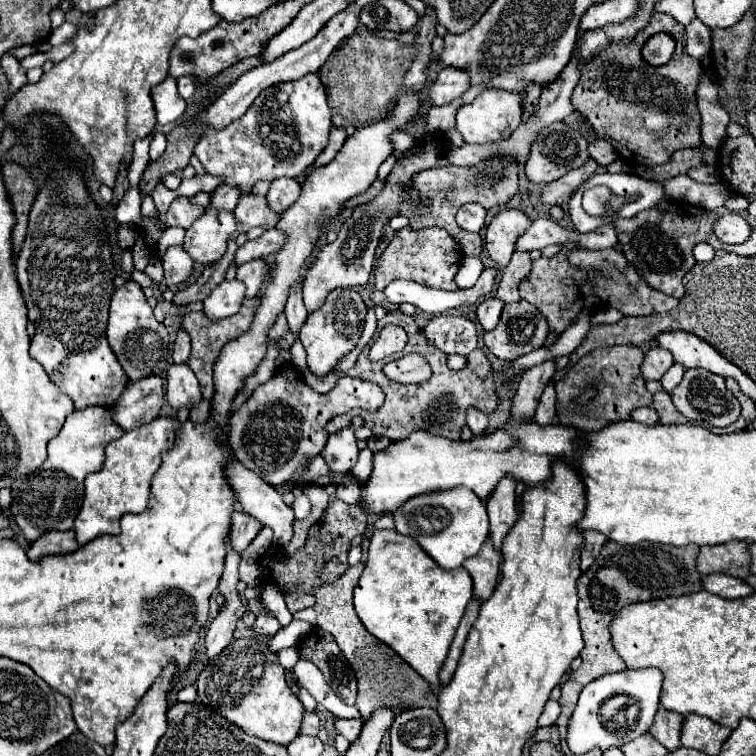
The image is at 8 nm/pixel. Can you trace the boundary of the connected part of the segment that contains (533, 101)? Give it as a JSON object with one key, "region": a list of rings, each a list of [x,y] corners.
{"region":[[[530,82],[526,86],[524,98],[522,98],[522,108],[524,108],[522,110],[522,122],[526,122],[534,114],[536,106],[538,106],[538,100],[540,100],[540,94],[542,94],[542,86],[538,82]]]}

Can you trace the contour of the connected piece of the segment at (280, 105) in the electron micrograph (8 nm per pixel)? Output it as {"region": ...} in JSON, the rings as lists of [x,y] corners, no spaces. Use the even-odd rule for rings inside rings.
{"region":[[[308,74],[296,82],[270,86],[252,102],[242,118],[220,132],[208,130],[196,144],[194,156],[208,174],[224,176],[226,184],[250,192],[258,180],[272,182],[282,176],[302,176],[326,148],[330,126],[332,120],[324,86],[318,74]]]}

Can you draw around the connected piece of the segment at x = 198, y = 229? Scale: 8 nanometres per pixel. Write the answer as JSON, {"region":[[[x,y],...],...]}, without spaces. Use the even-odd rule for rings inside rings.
{"region":[[[208,208],[190,228],[184,240],[184,250],[200,264],[212,264],[226,252],[230,232],[236,230],[234,212]]]}

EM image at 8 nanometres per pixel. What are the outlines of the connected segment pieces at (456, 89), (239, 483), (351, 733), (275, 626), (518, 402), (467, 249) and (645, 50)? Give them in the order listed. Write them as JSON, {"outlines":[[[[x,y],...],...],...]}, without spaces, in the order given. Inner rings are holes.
{"outlines":[[[[446,66],[432,84],[428,98],[434,106],[444,106],[460,98],[468,88],[470,88],[470,74],[466,70]]],[[[232,460],[228,470],[226,470],[226,476],[230,480],[230,486],[236,490],[238,498],[240,498],[240,504],[244,508],[244,512],[248,512],[250,516],[258,518],[264,526],[270,526],[274,530],[274,546],[286,546],[292,538],[292,520],[294,520],[294,512],[290,506],[284,504],[282,496],[276,492],[274,486],[266,484],[264,480],[260,480],[258,474],[254,474],[252,470],[244,468],[238,460]]],[[[358,718],[358,720],[336,720],[334,722],[334,726],[336,726],[336,730],[338,730],[338,734],[342,734],[346,740],[350,740],[350,742],[354,742],[358,736],[360,736],[360,730],[362,730],[362,720]]],[[[260,614],[260,616],[256,616],[256,622],[254,622],[252,630],[260,636],[274,636],[280,630],[280,624],[270,614]]],[[[554,360],[542,362],[524,372],[524,376],[520,378],[516,396],[512,398],[512,410],[510,410],[510,416],[516,422],[530,422],[534,418],[540,396],[548,380],[552,378],[552,374],[554,374]]],[[[456,240],[466,256],[480,256],[482,240]]],[[[654,34],[652,38],[648,38],[648,42],[642,46],[642,56],[648,64],[652,66],[660,66],[666,64],[672,54],[674,54],[674,40],[668,34]]]]}

